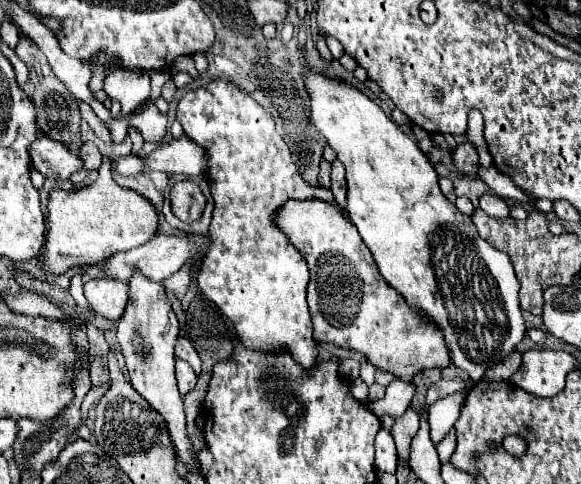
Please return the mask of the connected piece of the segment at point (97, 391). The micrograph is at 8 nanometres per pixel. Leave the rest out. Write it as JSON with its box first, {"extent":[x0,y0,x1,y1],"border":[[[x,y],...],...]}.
{"extent":[81,380,111,424],"border":[[[109,380],[107,384],[103,384],[103,386],[93,386],[91,392],[85,396],[85,402],[83,402],[83,422],[81,422],[81,424],[87,422],[87,412],[89,412],[89,408],[91,408],[91,404],[97,402],[97,400],[105,394],[105,390],[109,388],[109,384],[111,384],[111,380]]]}

